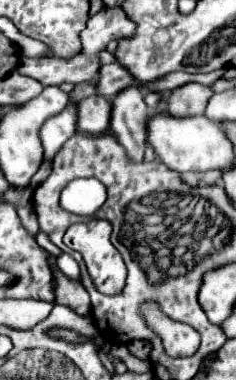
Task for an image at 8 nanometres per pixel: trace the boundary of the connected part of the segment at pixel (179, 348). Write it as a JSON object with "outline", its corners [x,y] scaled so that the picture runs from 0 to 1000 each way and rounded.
{"outline":[[[610,797],[610,829],[627,829],[627,861],[644,861],[644,871],[661,871],[686,892],[686,908],[720,939],[797,939],[839,924],[847,882],[822,861],[737,850],[737,839],[678,829],[678,818],[661,818],[661,797]]]}

